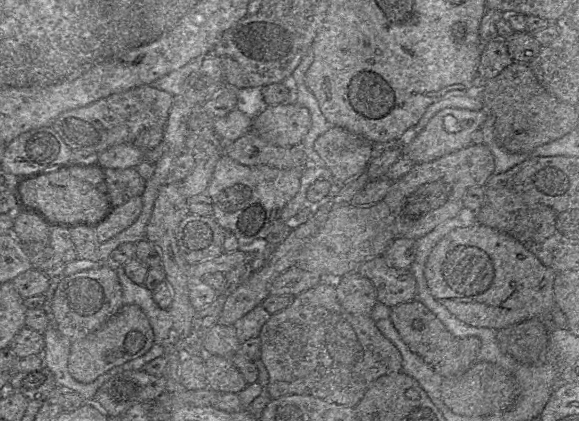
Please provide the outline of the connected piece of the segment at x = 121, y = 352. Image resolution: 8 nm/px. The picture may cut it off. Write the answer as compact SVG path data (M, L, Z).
M136 304L123 305L100 328L72 342L68 370L76 381L91 383L112 368L143 356L153 344L154 333L145 312Z

